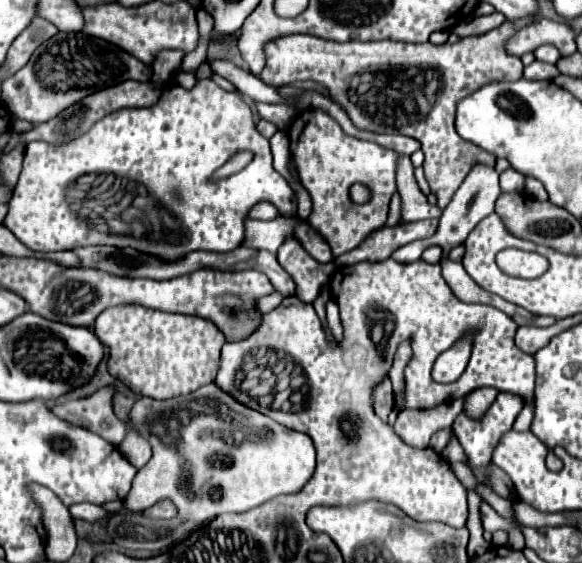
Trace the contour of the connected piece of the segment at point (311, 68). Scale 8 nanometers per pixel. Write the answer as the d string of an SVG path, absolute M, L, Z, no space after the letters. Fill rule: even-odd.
M531 16L519 18L515 22L505 22L503 26L483 34L483 36L471 36L471 38L461 38L455 44L411 44L411 42L395 42L395 40L377 40L377 42L333 42L333 40L323 40L323 38L313 38L305 34L295 34L287 38L277 38L275 42L269 42L265 46L265 56L267 64L265 70L261 72L261 80L267 86L279 88L283 84L293 84L293 82L317 82L323 88L327 88L329 96L349 114L351 122L359 130L375 132L375 134L403 134L417 138L421 142L421 150L425 152L425 178L429 182L431 192L437 196L437 206L445 210L445 206L451 202L453 194L469 174L469 170L477 164L485 166L495 166L495 156L485 152L483 148L463 140L457 130L455 130L455 110L457 102L463 100L467 94L473 94L485 84L491 82L515 82L523 76L523 62L519 56L513 56L505 50L507 40L519 30L525 28L533 22Z

